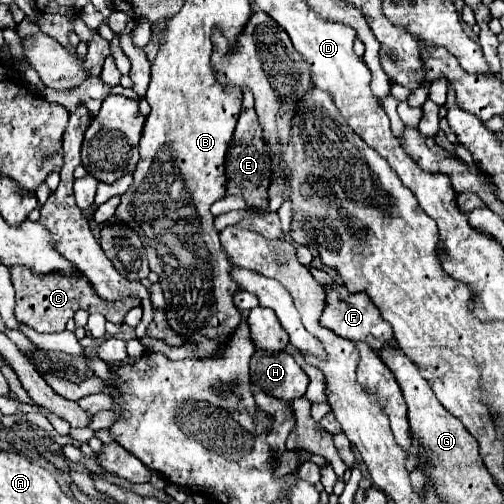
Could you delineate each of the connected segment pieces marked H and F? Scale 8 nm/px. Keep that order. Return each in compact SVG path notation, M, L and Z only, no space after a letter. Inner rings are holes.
M255 350L251 358L251 386L253 390L291 402L301 398L307 390L309 378L301 366L287 352Z
M335 282L333 286L325 286L325 294L327 294L327 306L321 316L321 324L333 330L337 336L347 338L351 342L367 342L367 346L371 346L375 352L379 352L381 348L389 346L395 340L391 326L379 316L379 310L375 308L375 304L369 298L365 298L367 294L361 294L361 292L351 294L339 282Z

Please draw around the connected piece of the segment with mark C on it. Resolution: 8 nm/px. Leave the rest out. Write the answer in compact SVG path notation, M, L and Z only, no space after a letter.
M13 266L9 268L11 282L15 288L15 314L17 322L33 326L37 332L61 332L65 330L67 322L73 318L73 314L79 308L85 308L87 312L101 312L109 322L121 324L125 314L139 304L139 298L125 298L123 300L103 300L91 286L91 282L81 278L65 278L65 274L33 274L31 270L25 270L25 266Z

